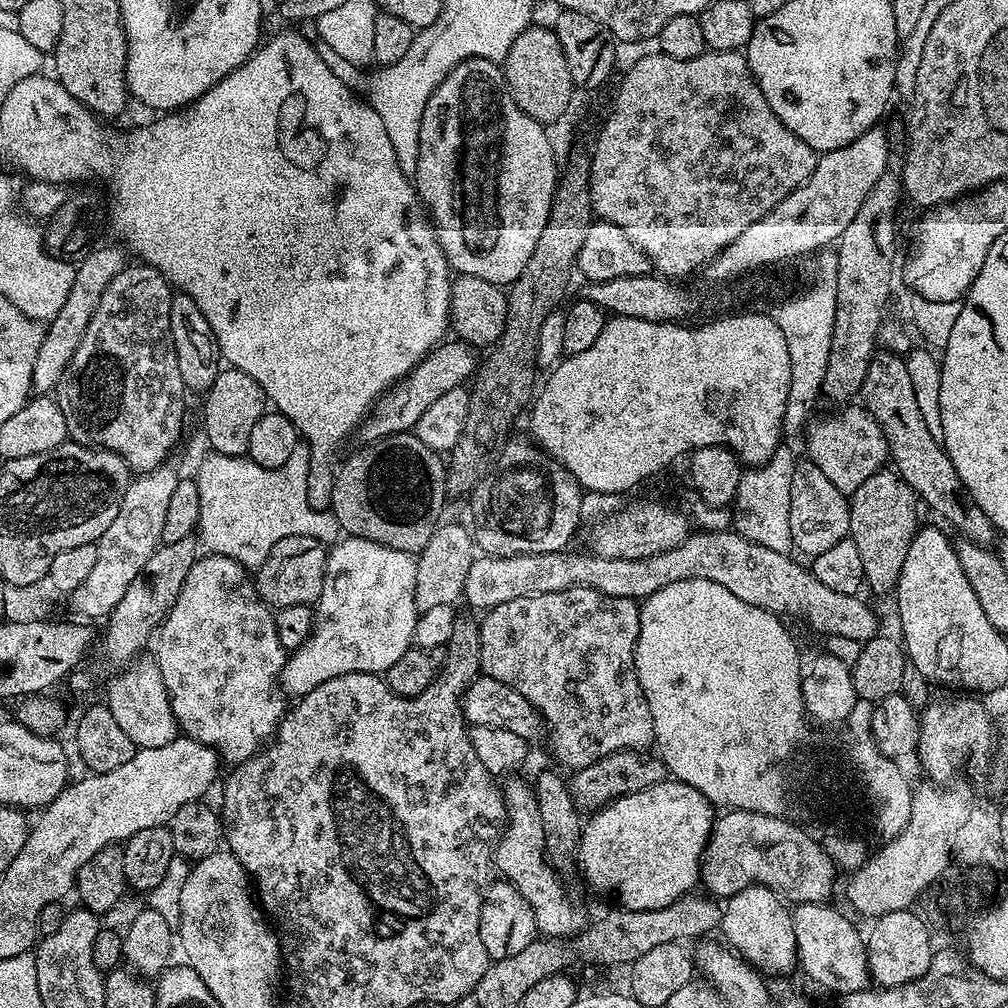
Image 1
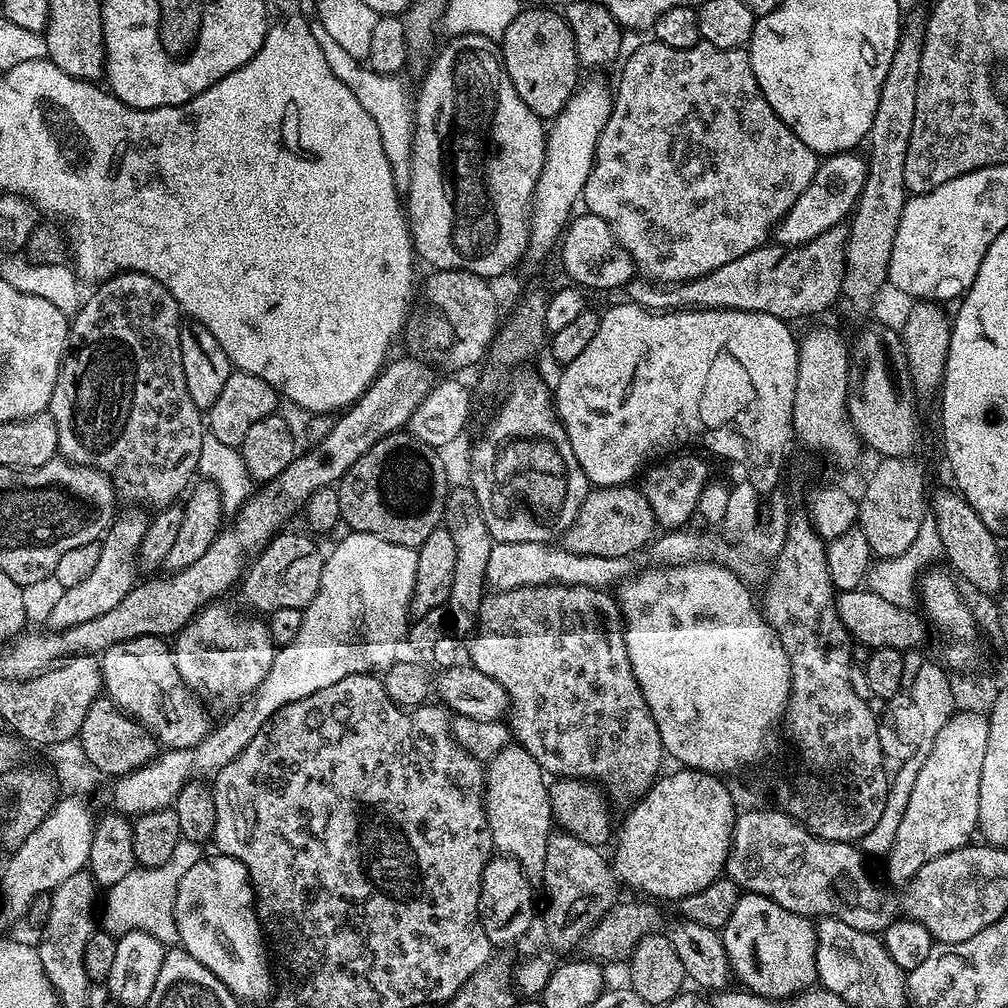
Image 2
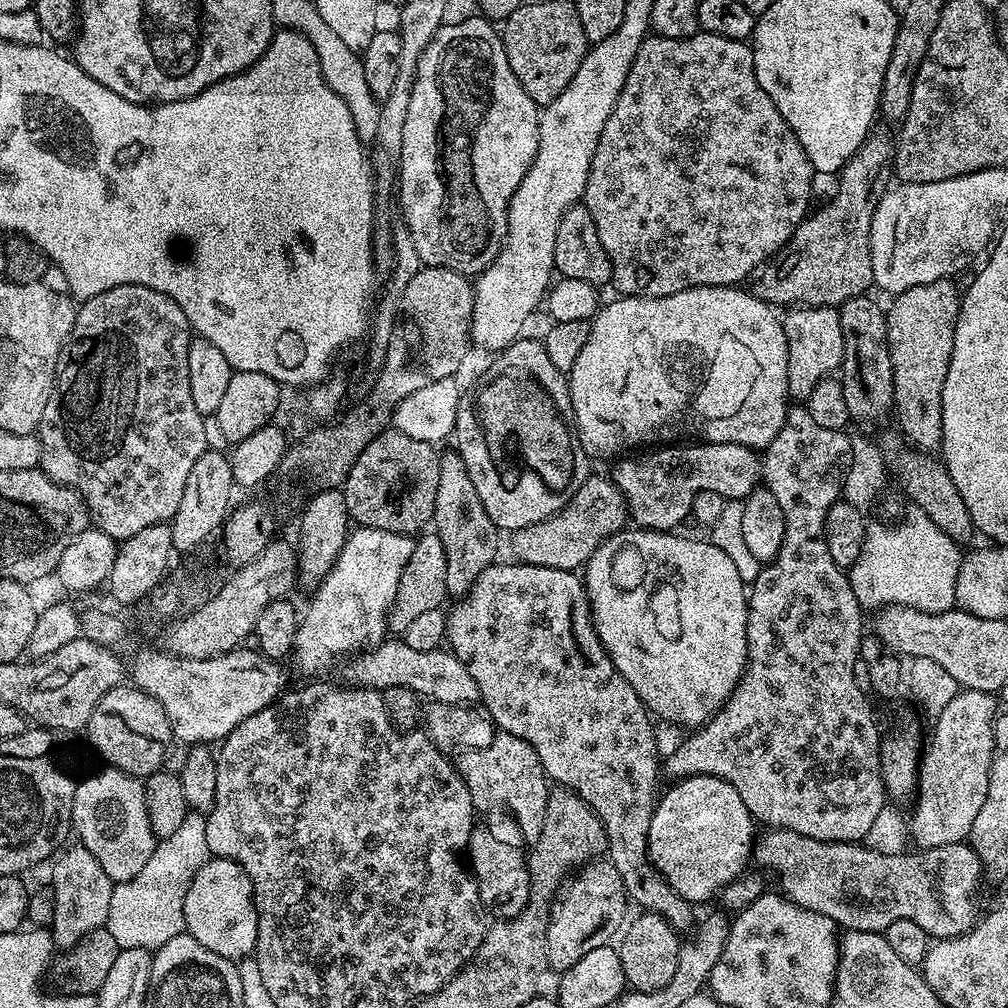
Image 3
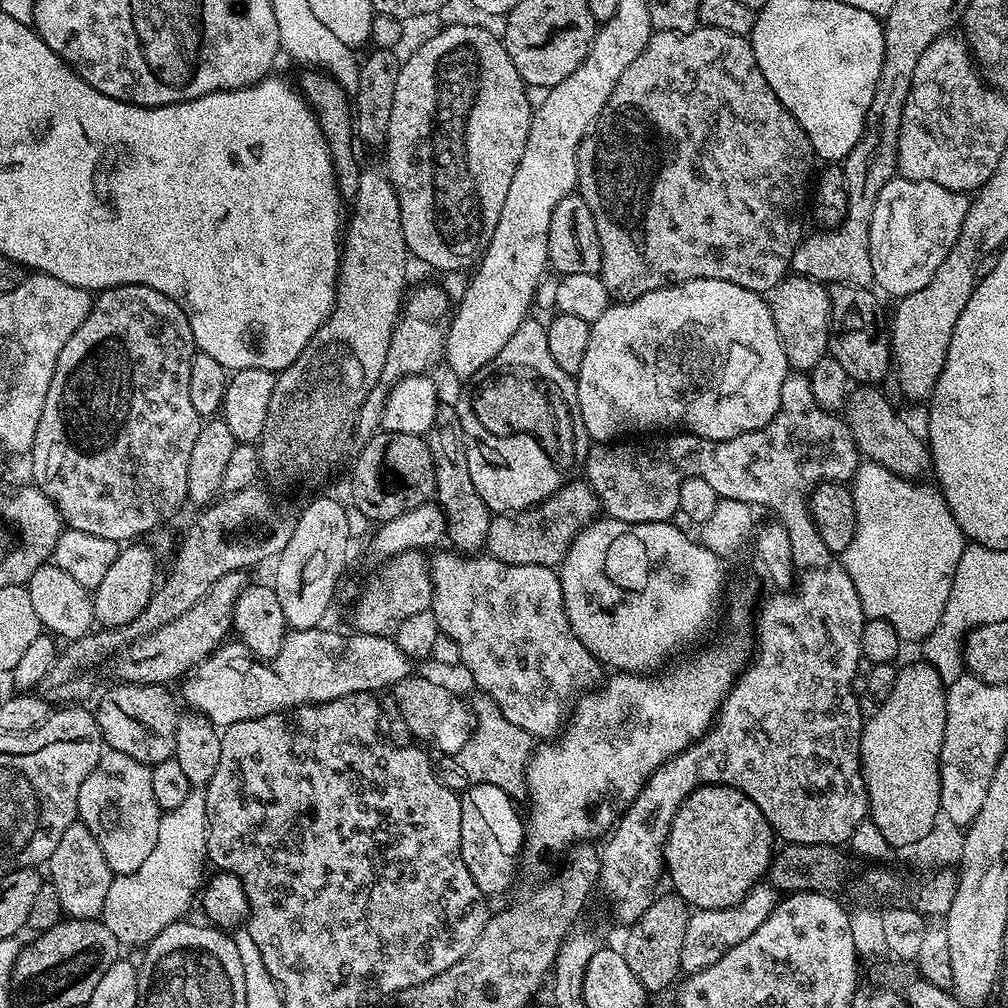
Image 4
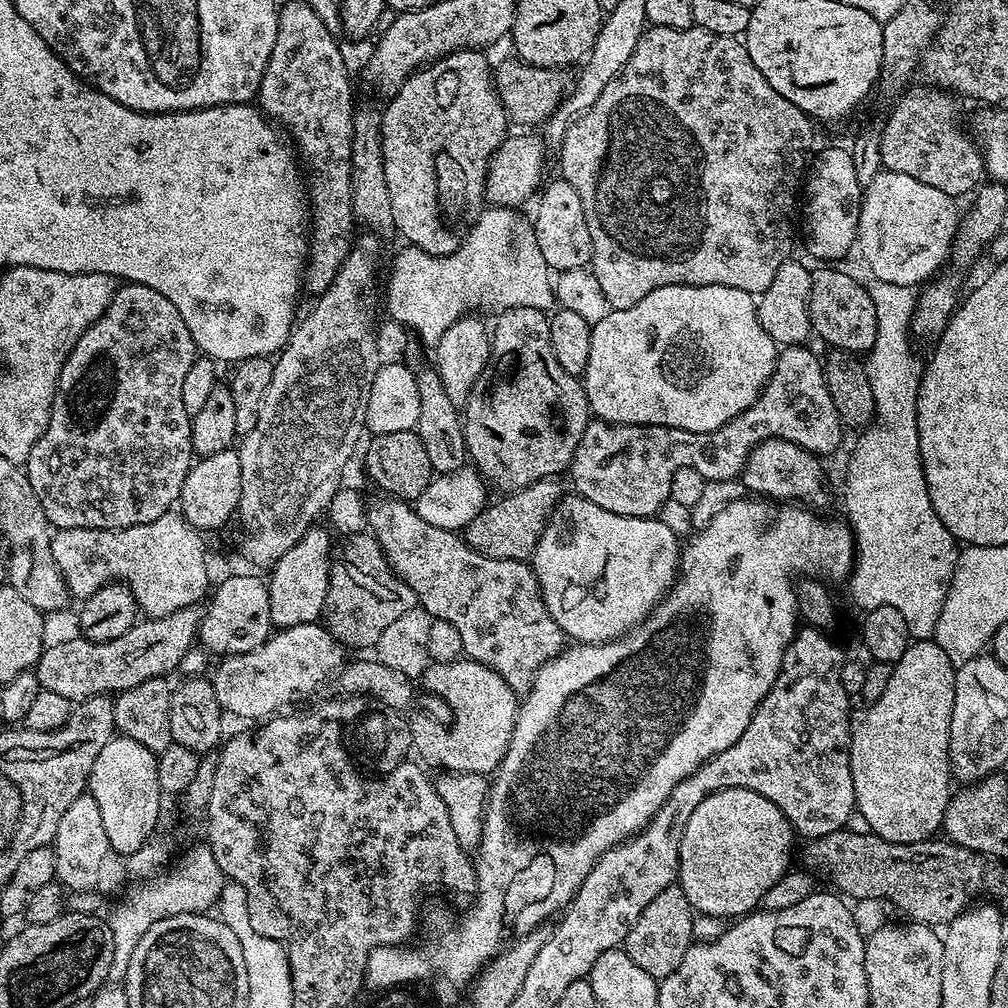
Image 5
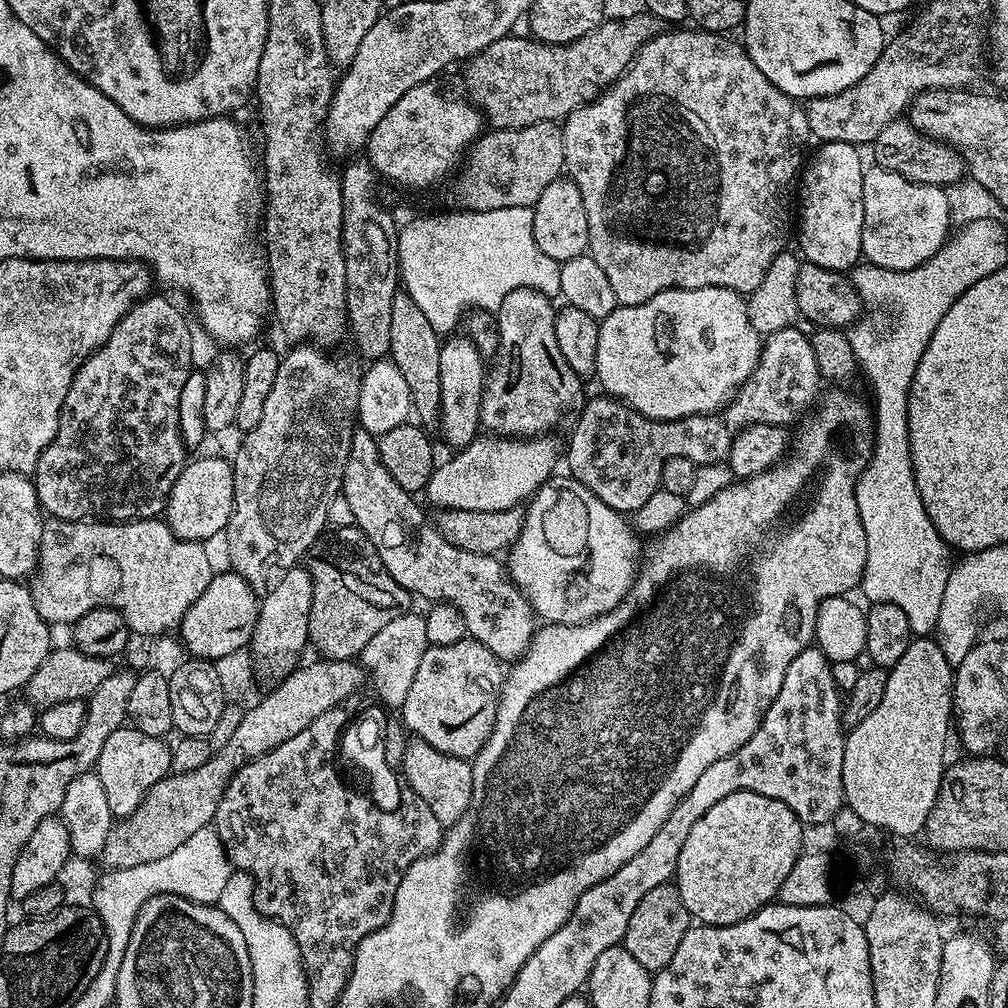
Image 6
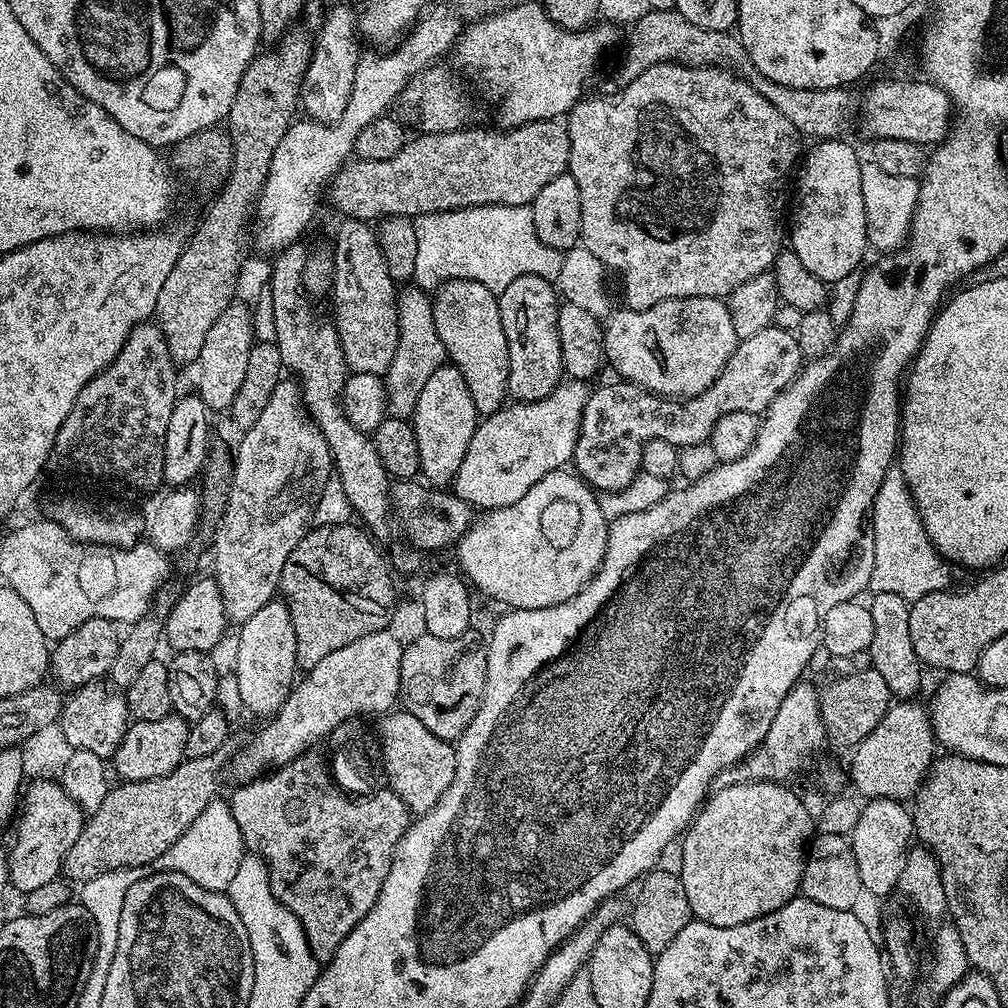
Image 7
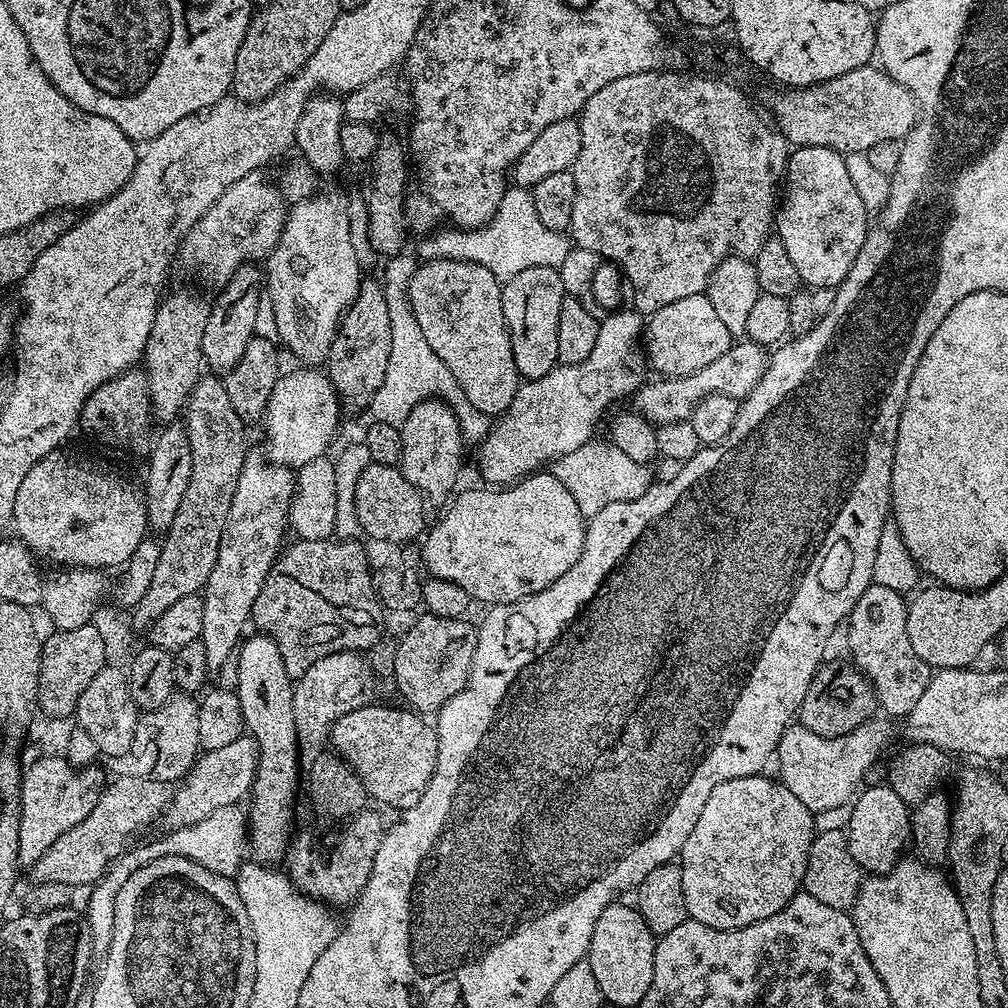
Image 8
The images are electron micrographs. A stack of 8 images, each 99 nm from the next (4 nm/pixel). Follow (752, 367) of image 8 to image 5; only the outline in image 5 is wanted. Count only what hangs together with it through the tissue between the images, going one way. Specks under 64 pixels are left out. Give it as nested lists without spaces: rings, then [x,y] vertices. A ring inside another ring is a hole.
[[[804,344],[781,347],[772,377],[758,399],[718,430],[691,432],[657,424],[608,424],[593,419],[574,450],[570,465],[573,489],[610,514],[652,518],[670,498],[672,476],[683,468],[698,470],[706,482],[737,479],[748,455],[769,438],[792,442],[813,454],[834,451],[840,444],[842,421],[827,390],[824,363]]]

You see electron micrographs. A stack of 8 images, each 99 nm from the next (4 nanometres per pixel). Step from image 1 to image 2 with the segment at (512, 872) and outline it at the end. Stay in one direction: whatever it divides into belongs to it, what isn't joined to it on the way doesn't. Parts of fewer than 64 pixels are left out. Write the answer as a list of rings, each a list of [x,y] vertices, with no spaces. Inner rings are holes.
[[[509,743],[493,760],[487,761],[484,809],[488,815],[493,849],[497,853],[505,852],[512,859],[509,861],[515,862],[525,877],[543,877],[546,846],[554,831],[554,817],[548,797],[546,773],[519,744]]]

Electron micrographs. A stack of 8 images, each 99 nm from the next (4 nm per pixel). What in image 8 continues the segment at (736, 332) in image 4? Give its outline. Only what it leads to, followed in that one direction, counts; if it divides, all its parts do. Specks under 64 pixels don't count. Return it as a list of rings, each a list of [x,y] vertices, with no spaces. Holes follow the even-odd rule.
[[[707,295],[678,298],[660,312],[651,313],[646,324],[646,359],[661,377],[689,376],[702,366],[710,366],[714,358],[726,354],[734,338],[719,320],[714,306],[710,306]]]

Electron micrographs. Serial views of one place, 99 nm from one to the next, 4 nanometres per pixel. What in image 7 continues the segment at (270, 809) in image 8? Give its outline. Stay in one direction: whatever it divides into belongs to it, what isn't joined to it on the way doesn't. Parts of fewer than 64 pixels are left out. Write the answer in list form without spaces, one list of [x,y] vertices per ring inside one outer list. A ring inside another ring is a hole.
[[[280,598],[266,602],[262,610],[256,611],[251,618],[246,618],[244,624],[239,625],[238,632],[240,637],[236,640],[234,671],[238,678],[243,707],[256,716],[275,717],[288,695],[292,693],[294,681],[298,676],[296,639],[287,603]]]

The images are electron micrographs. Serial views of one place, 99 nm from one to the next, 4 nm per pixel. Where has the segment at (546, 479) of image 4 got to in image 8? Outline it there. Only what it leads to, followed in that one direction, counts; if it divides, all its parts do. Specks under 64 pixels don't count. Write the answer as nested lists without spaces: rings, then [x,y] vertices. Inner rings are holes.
[[[530,266],[530,270],[522,270],[522,274],[514,274],[514,278],[510,278],[502,288],[502,314],[508,323],[508,333],[512,339],[512,349],[514,350],[514,366],[518,366],[521,377],[524,380],[540,380],[546,374],[550,374],[552,368],[558,364],[558,310],[562,310],[562,302],[566,293],[562,286],[562,278],[559,271],[550,266]]]

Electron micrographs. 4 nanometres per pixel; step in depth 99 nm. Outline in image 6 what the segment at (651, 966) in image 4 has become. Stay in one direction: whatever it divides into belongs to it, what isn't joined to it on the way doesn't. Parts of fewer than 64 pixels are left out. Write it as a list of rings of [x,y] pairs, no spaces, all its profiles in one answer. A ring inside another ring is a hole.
[[[669,882],[662,886],[654,886],[650,894],[646,894],[634,906],[634,914],[630,914],[630,926],[626,926],[626,934],[622,947],[630,950],[630,954],[650,974],[660,972],[674,958],[674,950],[678,950],[678,942],[682,942],[682,934],[693,923],[693,918],[682,902],[682,894],[675,883]]]

